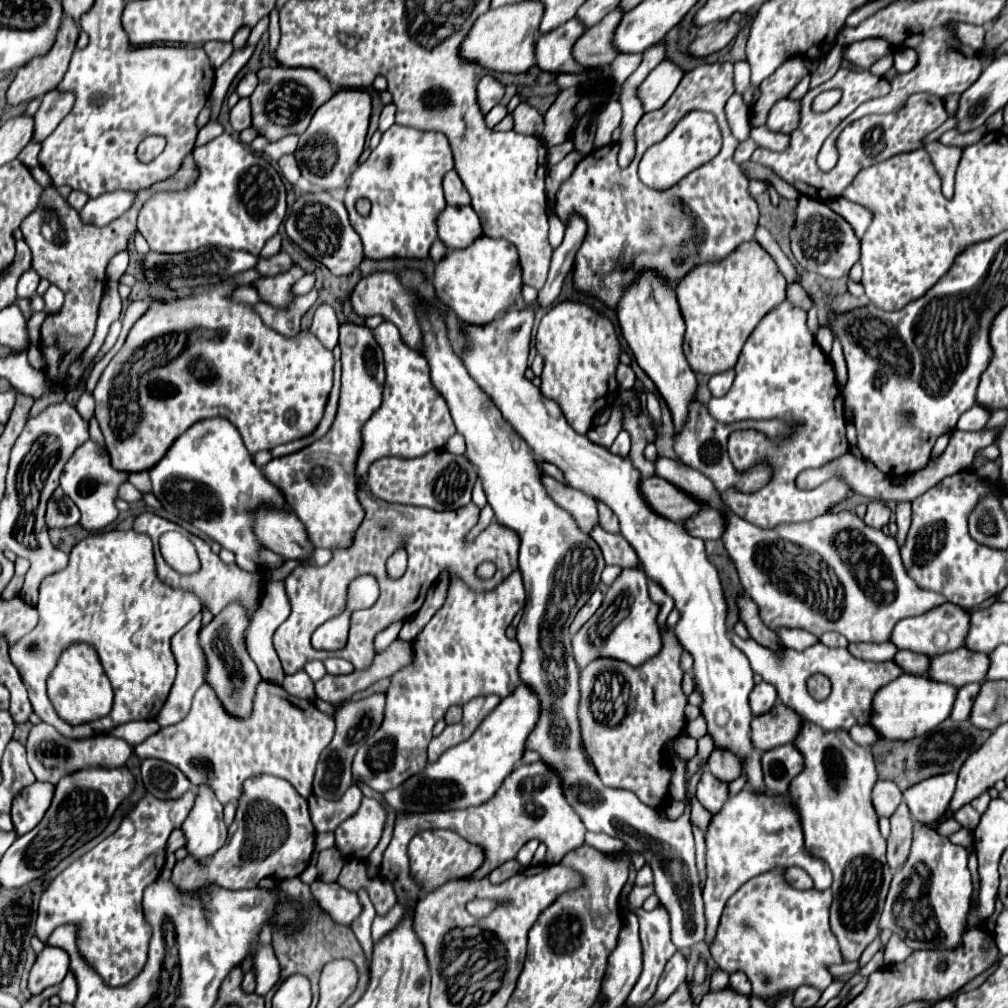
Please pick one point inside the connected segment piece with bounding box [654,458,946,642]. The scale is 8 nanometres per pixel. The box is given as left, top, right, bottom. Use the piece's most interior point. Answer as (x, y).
(791, 571)

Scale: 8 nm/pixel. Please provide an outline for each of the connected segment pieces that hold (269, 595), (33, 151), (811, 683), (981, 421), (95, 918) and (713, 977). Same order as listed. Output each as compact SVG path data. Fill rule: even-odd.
M268 582L264 586L264 594L260 596L260 602L258 602L258 608L252 616L252 622L250 622L250 628L248 628L248 652L252 656L252 660L256 662L264 682L270 682L270 684L282 685L285 678L284 670L282 670L282 664L280 664L280 658L274 650L274 644L272 644L272 636L276 632L276 628L288 618L290 614L290 602L288 602L288 596L284 592L284 584L282 582Z
M30 142L30 144L22 150L22 154L18 156L18 160L20 160L24 166L34 168L34 166L38 166L38 152L40 152L40 142Z
M822 674L812 676L812 678L806 682L806 686L808 686L808 692L810 692L810 696L812 696L814 700L822 700L822 698L826 698L826 694L830 694L830 680L822 678Z
M972 406L970 410L966 410L962 416L960 416L960 430L964 432L978 432L986 426L990 414L986 414L986 410L978 408L978 406Z
M190 790L176 800L160 800L150 794L142 798L114 834L80 856L46 888L40 898L36 936L46 942L54 928L74 922L80 926L78 948L82 956L106 984L122 986L138 976L146 964L150 942L150 926L142 914L142 892L164 868L166 840L174 828L182 826L194 798L196 794Z
M716 968L716 970L712 970L710 972L710 982L712 982L712 990L720 990L720 988L726 988L728 986L728 972L724 972L724 970L720 970L720 968Z

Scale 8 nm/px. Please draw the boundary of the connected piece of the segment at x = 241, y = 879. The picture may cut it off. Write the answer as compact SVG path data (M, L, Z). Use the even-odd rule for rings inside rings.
M256 776L244 782L236 820L228 828L226 844L204 860L188 854L184 860L176 862L172 882L180 890L188 890L192 894L212 882L228 890L240 890L254 888L268 876L276 880L294 878L306 870L314 850L314 838L316 830L310 820L306 798L302 798L290 782L278 776Z

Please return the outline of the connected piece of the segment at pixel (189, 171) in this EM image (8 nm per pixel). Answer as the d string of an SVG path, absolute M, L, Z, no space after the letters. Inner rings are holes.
M188 156L182 168L172 178L168 178L166 182L158 182L148 190L138 192L138 202L134 202L130 212L126 212L122 218L110 222L104 228L82 222L80 212L68 204L68 200L58 192L54 184L42 190L38 206L34 208L32 214L28 214L22 220L20 230L32 250L32 268L38 270L42 278L50 280L54 286L58 286L66 294L66 302L62 310L56 314L50 314L42 324L40 350L46 360L44 370L50 378L54 378L54 382L60 382L66 376L68 366L76 358L80 358L82 352L88 348L94 336L94 328L96 328L98 304L106 288L106 264L110 262L114 254L128 248L128 242L136 232L138 212L142 210L144 202L150 200L160 190L180 190L180 188L184 190L198 178L196 174L198 174L196 162L192 156Z

